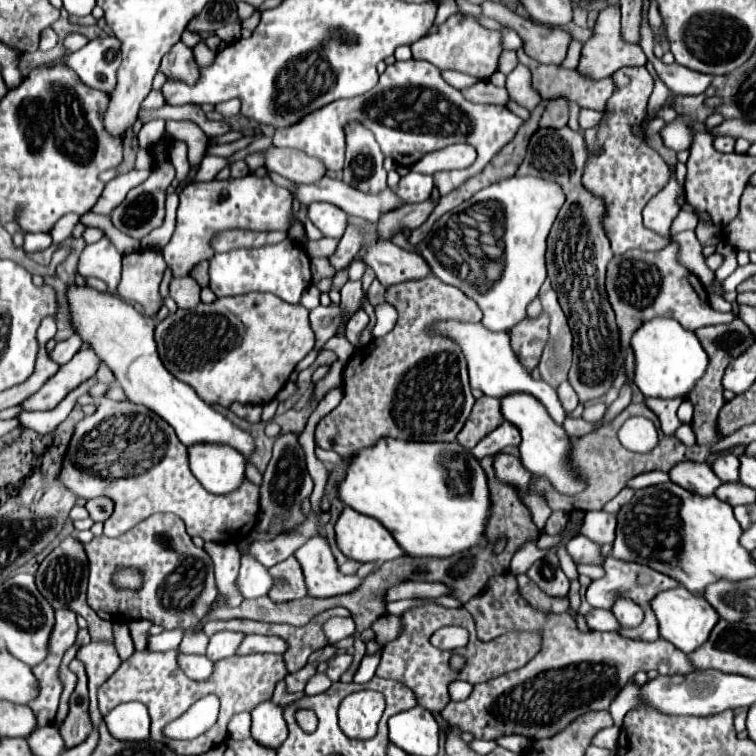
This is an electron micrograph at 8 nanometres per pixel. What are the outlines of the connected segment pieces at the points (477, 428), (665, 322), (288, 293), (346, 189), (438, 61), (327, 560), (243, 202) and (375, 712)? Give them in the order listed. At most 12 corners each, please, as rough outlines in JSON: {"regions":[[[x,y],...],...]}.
{"regions":[[[484,395],[458,443],[472,449],[504,419],[500,399]],[[656,317],[632,335],[644,397],[686,399],[710,361],[696,333]],[[292,239],[216,253],[216,297],[262,291],[300,303],[310,257]],[[322,177],[294,183],[306,207],[314,201],[340,207],[374,223],[402,203],[390,189],[380,195],[356,191],[344,181]],[[452,15],[410,45],[414,59],[488,79],[500,33]],[[326,535],[310,537],[294,557],[308,595],[356,591],[360,579],[342,575]],[[246,175],[180,191],[172,275],[222,229],[288,231],[292,195]],[[358,691],[340,703],[340,729],[372,739],[384,697]]]}

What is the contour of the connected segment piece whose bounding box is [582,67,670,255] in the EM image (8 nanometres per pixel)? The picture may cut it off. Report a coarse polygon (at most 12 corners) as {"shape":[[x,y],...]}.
{"shape":[[622,67],[600,125],[584,131],[582,185],[606,203],[614,255],[660,251],[642,209],[666,161],[632,131],[654,85]]}

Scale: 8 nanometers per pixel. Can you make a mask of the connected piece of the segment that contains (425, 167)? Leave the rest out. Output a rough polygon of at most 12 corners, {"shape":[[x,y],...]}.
{"shape":[[470,145],[424,155],[412,171],[434,175],[464,169],[476,159]]}

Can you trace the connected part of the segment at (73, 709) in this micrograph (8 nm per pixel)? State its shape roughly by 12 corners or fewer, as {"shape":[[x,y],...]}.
{"shape":[[74,659],[70,671],[78,685],[70,697],[70,713],[60,725],[68,749],[92,731],[88,717],[88,677]]}

